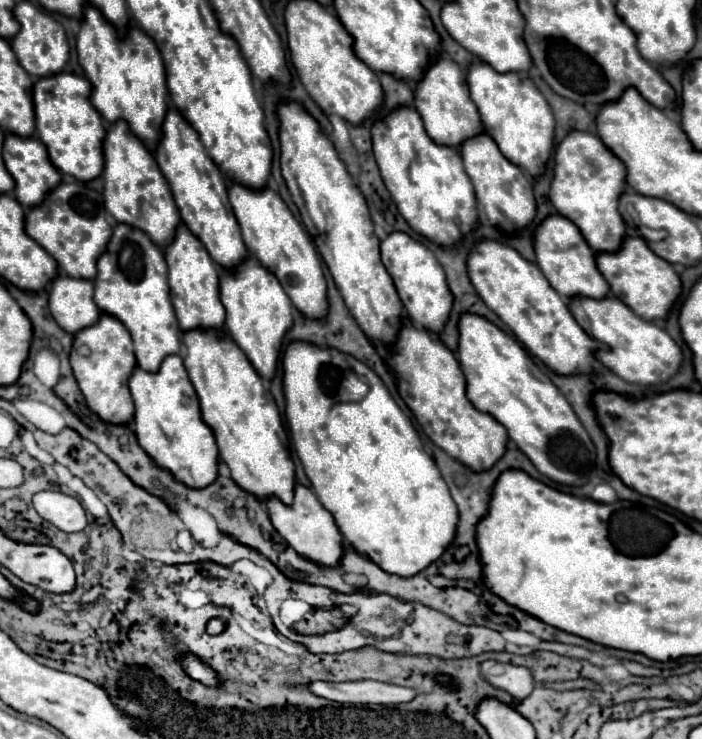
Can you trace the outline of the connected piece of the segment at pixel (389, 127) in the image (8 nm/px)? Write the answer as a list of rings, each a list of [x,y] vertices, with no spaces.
[[[412,106],[394,108],[390,114],[386,114],[384,118],[380,118],[372,124],[370,134],[372,134],[374,158],[378,162],[382,180],[384,180],[386,188],[390,190],[400,214],[406,218],[406,222],[410,224],[410,228],[414,232],[426,236],[428,240],[432,240],[440,246],[452,246],[454,242],[458,242],[466,232],[470,232],[476,226],[476,220],[478,220],[476,198],[474,198],[474,190],[470,186],[470,178],[466,178],[458,150],[452,146],[436,144],[426,134],[422,118],[416,112],[416,108],[412,108]]]

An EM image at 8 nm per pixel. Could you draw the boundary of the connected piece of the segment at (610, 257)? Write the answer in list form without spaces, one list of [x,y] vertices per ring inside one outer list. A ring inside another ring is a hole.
[[[626,236],[616,252],[600,252],[596,256],[596,266],[608,280],[610,292],[626,302],[626,306],[632,308],[640,318],[664,320],[680,294],[680,278],[674,268],[666,260],[658,258],[640,236]]]

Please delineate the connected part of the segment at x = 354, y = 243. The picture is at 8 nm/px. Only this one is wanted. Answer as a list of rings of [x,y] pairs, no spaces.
[[[300,102],[278,104],[276,114],[280,120],[280,170],[302,222],[322,254],[354,320],[370,340],[388,346],[396,340],[402,304],[398,302],[388,270],[380,262],[378,238],[374,234],[366,198],[354,184],[356,180],[348,172],[346,162],[338,156],[328,134]]]

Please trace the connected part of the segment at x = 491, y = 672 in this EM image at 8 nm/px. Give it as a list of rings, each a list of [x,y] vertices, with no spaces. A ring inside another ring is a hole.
[[[486,660],[482,664],[482,676],[496,688],[506,690],[514,698],[526,698],[534,690],[534,676],[524,666],[502,664],[496,660]]]

